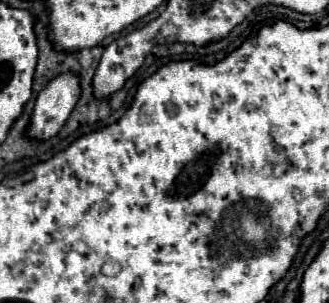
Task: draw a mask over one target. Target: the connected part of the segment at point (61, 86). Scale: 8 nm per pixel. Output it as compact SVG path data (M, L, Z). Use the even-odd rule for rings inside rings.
M61 73L47 83L47 87L37 95L33 117L29 123L29 137L49 139L53 137L69 113L77 105L81 95L81 83L77 73Z

